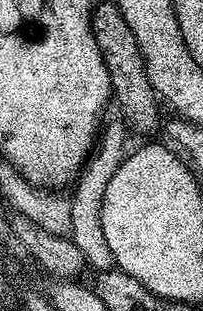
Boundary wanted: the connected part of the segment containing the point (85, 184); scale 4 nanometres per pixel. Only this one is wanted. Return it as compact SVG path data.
M120 118L107 122L102 126L98 141L92 152L88 156L83 169L76 179L70 194L70 238L74 241L81 253L86 257L88 266L94 270L109 271L114 268L115 258L109 250L109 243L105 239L104 229L101 228L101 205L104 203L104 191L108 188L108 181L113 173L120 167L123 162L127 148L125 143L129 136L129 129Z

